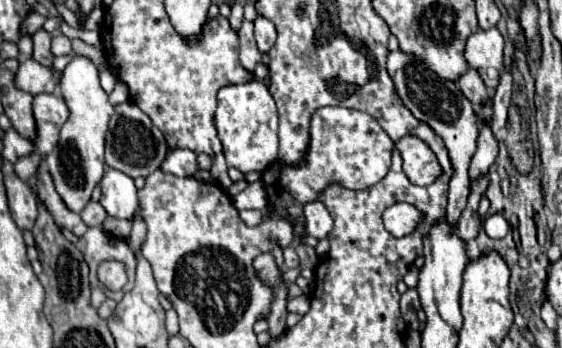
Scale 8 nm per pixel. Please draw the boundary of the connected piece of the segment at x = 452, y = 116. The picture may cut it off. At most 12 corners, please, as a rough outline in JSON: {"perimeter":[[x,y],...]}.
{"perimeter":[[391,51],[387,71],[407,109],[455,165],[447,223],[467,205],[467,165],[479,135],[459,83]]}

